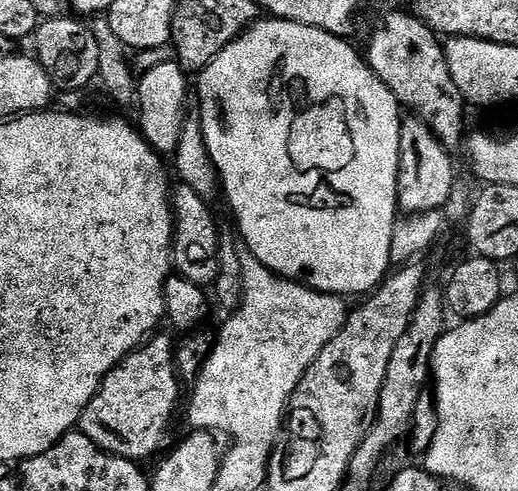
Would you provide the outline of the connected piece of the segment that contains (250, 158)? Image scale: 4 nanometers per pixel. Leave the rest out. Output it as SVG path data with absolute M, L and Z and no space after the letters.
M261 18L257 20L247 32L240 33L235 40L230 41L226 46L226 50L222 50L222 54L218 54L218 58L214 58L214 62L210 62L210 66L206 66L204 71L199 73L200 113L198 113L198 119L200 129L204 132L204 141L208 147L208 153L214 162L217 174L220 176L223 199L225 201L228 199L228 204L232 207L233 214L236 215L237 226L235 225L235 227L238 229L239 237L242 239L243 245L254 254L254 258L258 258L258 262L262 262L262 266L266 266L274 274L284 276L288 280L299 280L300 283L307 284L309 288L325 292L326 294L353 298L352 296L360 295L360 297L363 297L365 294L379 288L393 267L392 239L394 238L394 230L398 223L398 205L396 199L398 198L398 170L400 169L400 126L402 123L400 112L402 113L402 105L396 101L391 90L384 85L382 78L378 78L378 74L374 74L374 70L368 64L367 59L361 53L359 56L348 43L349 41L343 36L335 36L326 30L315 28L314 26L302 26L293 20L277 20L275 18Z

